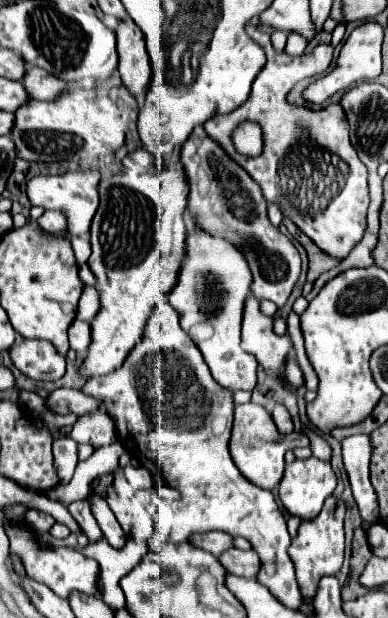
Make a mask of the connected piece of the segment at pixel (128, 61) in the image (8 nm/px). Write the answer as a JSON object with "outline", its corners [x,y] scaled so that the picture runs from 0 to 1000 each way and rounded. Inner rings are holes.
{"outline":[[[338,31],[312,34],[302,44],[302,86],[317,141],[343,157],[379,150],[389,138],[389,95],[374,57]]]}

